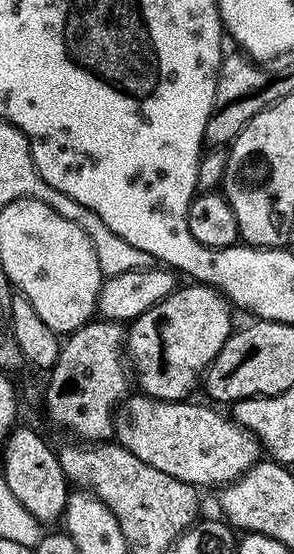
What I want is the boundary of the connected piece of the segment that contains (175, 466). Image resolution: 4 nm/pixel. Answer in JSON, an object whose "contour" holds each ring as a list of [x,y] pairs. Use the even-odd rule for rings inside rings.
{"contour":[[[145,394],[137,395],[131,395],[117,409],[114,417],[114,436],[117,443],[125,446],[132,454],[136,454],[140,462],[148,462],[148,466],[156,466],[156,470],[164,470],[164,474],[195,486],[203,486],[202,484],[225,486],[232,480],[239,480],[251,466],[258,463],[260,459],[258,439],[244,425],[228,418],[227,413],[225,416],[224,413],[217,412],[206,404],[156,400]]]}

